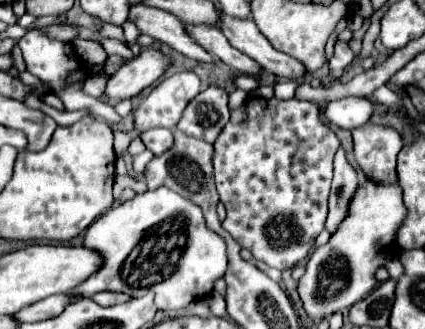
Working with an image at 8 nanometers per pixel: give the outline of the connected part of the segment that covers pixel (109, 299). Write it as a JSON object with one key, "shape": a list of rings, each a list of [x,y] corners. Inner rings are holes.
{"shape":[[[98,292],[96,296],[92,296],[92,300],[100,306],[112,306],[112,304],[120,304],[120,302],[126,302],[130,300],[128,296],[120,294],[120,292]]]}

